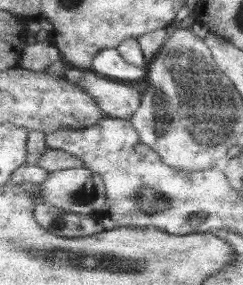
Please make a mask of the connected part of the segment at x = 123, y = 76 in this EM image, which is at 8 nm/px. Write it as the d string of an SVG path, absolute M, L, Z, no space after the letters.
M102 49L97 52L92 66L89 68L95 73L114 81L141 81L147 73L147 65L137 67L127 63L115 49Z

